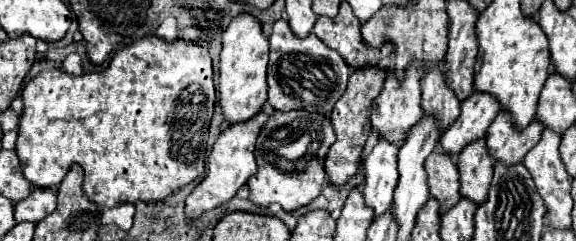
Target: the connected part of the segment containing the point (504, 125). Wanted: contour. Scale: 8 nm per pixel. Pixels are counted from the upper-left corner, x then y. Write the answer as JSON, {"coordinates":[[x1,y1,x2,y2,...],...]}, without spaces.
{"coordinates":[[500,111,488,129,486,147,494,161,500,161,504,165,518,165,524,161,526,153,540,141,540,135,542,125,538,121,532,121,518,133,512,119,504,111]]}

